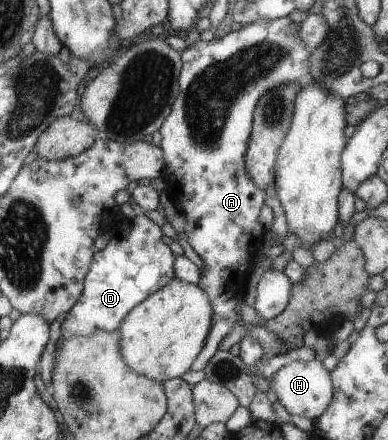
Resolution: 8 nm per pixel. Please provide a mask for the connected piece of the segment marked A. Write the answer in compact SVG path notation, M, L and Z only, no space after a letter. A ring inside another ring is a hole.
M283 16L277 19L271 20L255 20L247 25L242 25L237 31L228 32L223 37L210 41L197 40L194 44L188 44L186 48L180 52L180 60L182 61L180 72L178 75L178 92L177 97L173 100L170 112L163 120L161 127L158 129L161 134L160 148L164 157L163 174L161 175L166 181L169 194L175 197L179 202L179 211L185 218L185 226L183 233L188 241L188 244L192 247L193 251L203 261L201 277L198 281L198 286L205 292L207 299L211 306L211 325L204 339L201 349L197 357L193 360L189 370L201 371L204 363L215 353L217 345L229 333L229 329L234 327L235 323L240 321L239 307L241 303L244 303L243 293L245 293L245 281L247 274L256 265L255 260L263 247L263 229L262 225L259 225L257 221L259 210L263 205L263 201L266 199L265 192L258 188L253 180L249 177L244 164L244 153L247 149L247 144L250 136L250 129L252 126L252 115L259 101L260 96L270 90L273 87L277 87L281 84L292 84L295 82L303 82L308 79L308 71L310 70L310 56L311 50L302 44L301 38L298 36L298 25L291 22L291 19L287 16Z

